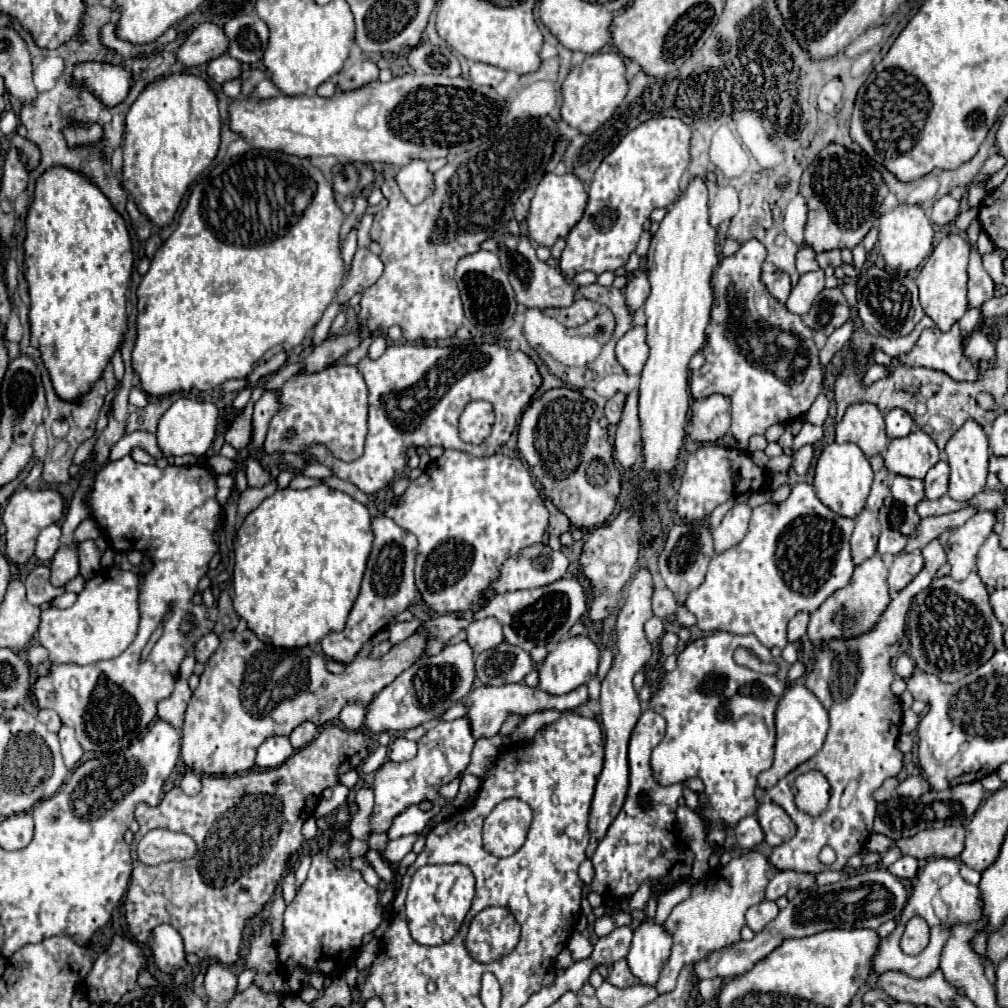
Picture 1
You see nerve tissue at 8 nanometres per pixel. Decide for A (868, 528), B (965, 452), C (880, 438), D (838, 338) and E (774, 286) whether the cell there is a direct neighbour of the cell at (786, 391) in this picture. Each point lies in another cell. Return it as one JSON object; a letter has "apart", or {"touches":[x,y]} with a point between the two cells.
{"A":"apart","B":"apart","C":"apart","D":{"touches":[819,359]},"E":{"touches":[771,293]}}

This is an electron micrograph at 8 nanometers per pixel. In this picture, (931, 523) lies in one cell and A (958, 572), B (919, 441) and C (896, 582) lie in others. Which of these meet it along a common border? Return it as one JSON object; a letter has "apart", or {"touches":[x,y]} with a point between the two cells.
{"A":{"touches":[956,526]},"B":"apart","C":{"touches":[912,550]}}

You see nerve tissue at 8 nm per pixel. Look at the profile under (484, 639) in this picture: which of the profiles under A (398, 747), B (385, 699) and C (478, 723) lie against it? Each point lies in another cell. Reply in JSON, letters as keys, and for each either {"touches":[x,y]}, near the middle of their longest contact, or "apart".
{"A":"apart","B":{"touches":[470,647]},"C":"apart"}

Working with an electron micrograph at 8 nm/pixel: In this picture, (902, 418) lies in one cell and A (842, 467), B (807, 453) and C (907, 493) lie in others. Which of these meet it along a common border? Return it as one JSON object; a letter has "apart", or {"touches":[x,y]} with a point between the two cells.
{"A":"apart","B":"apart","C":"apart"}

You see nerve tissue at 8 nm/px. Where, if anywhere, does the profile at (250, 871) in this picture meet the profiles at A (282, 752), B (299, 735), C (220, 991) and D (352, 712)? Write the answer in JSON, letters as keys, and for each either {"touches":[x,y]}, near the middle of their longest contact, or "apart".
{"A":{"touches":[279,765]},"B":{"touches":[310,742]},"C":{"touches":[219,962]},"D":{"touches":[347,728]}}

